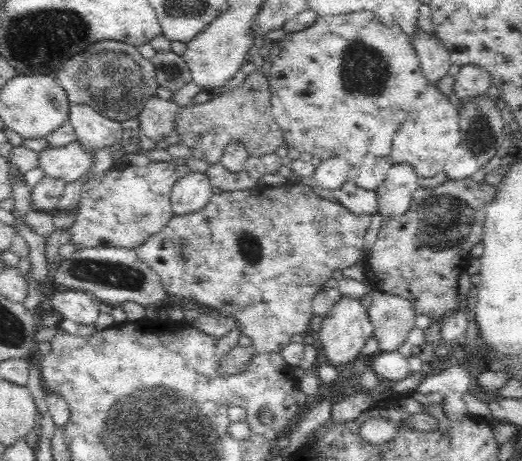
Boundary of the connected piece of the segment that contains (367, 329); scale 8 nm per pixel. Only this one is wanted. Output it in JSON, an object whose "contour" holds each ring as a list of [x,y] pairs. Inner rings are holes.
{"contour":[[[342,296],[340,302],[336,302],[328,314],[323,317],[318,336],[324,348],[324,354],[330,365],[336,368],[345,367],[353,360],[361,357],[360,350],[369,337],[373,336],[373,324],[368,316],[368,309],[361,303],[360,298]]]}

